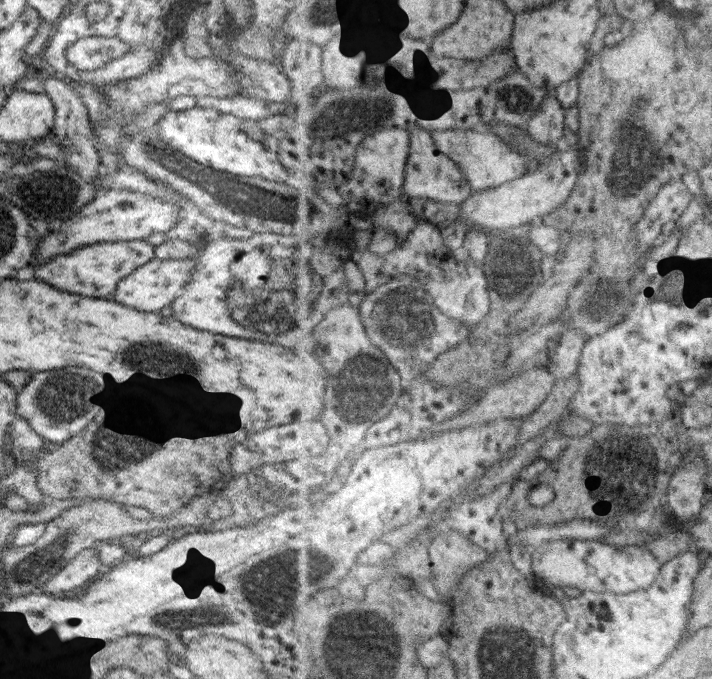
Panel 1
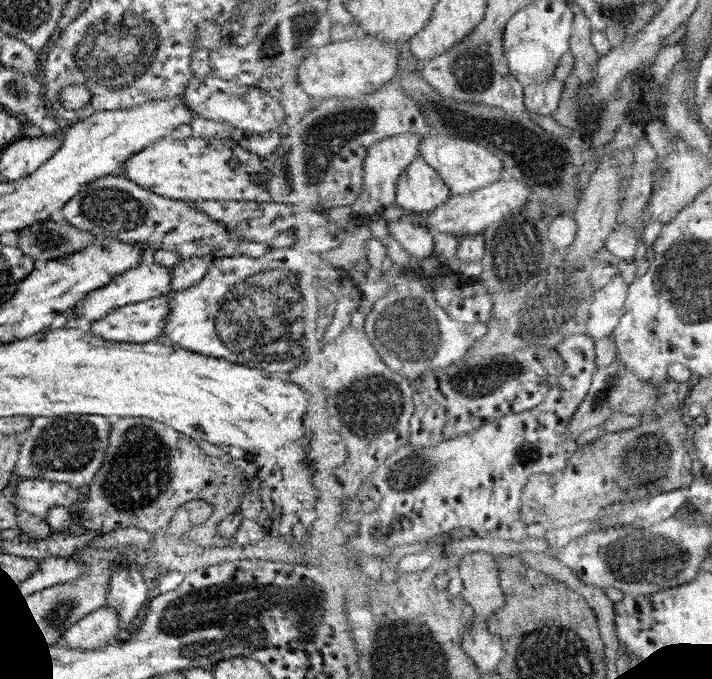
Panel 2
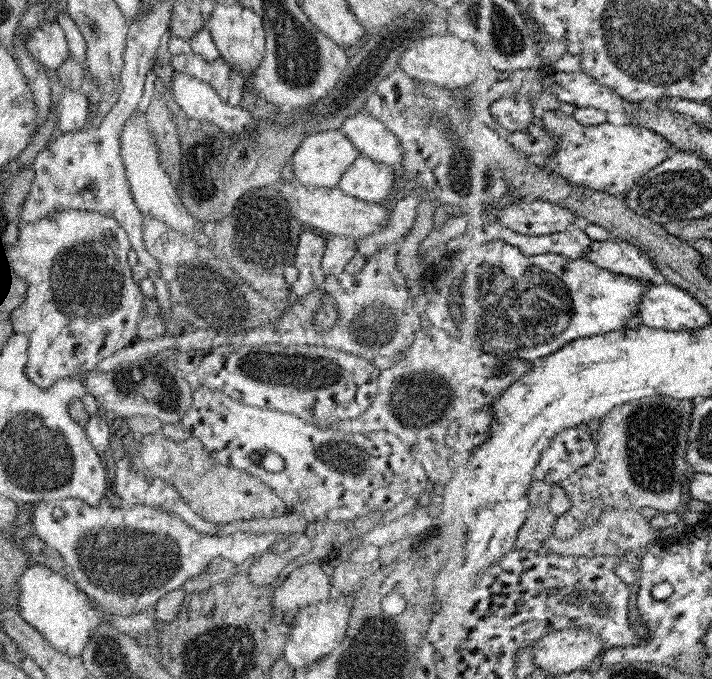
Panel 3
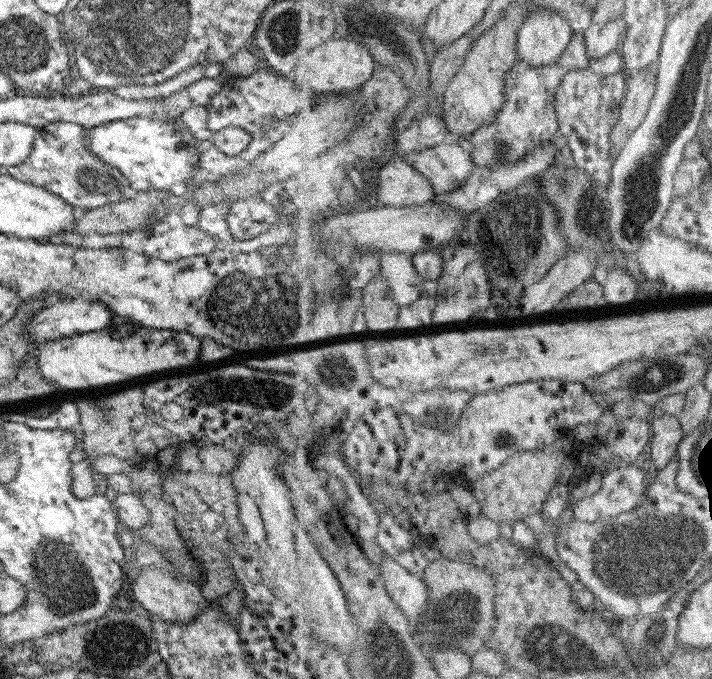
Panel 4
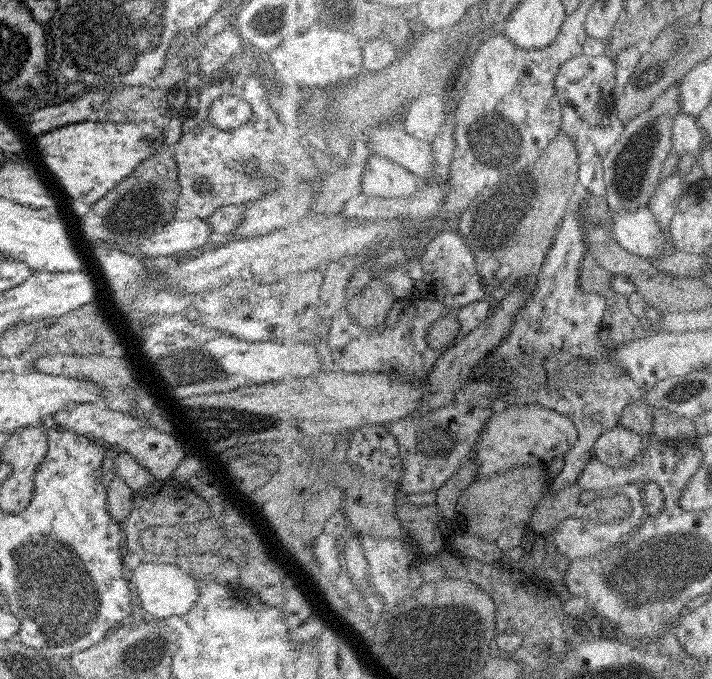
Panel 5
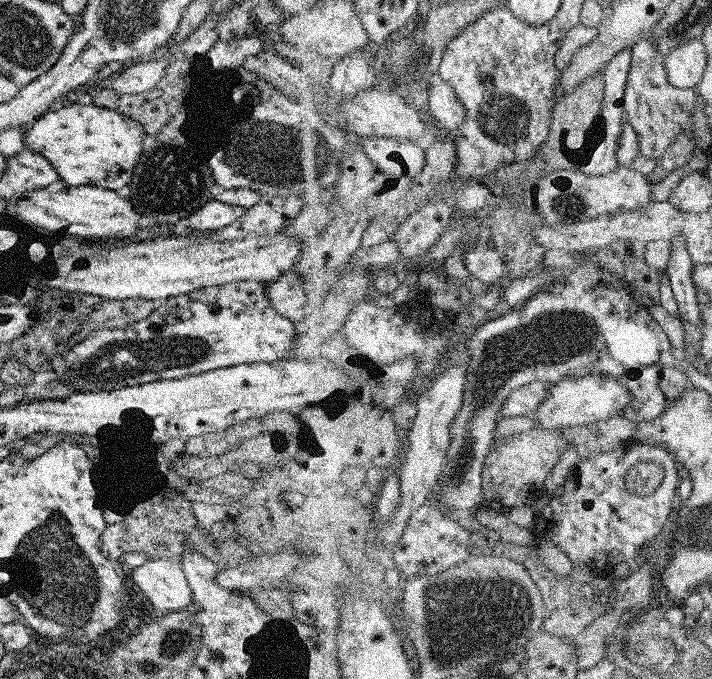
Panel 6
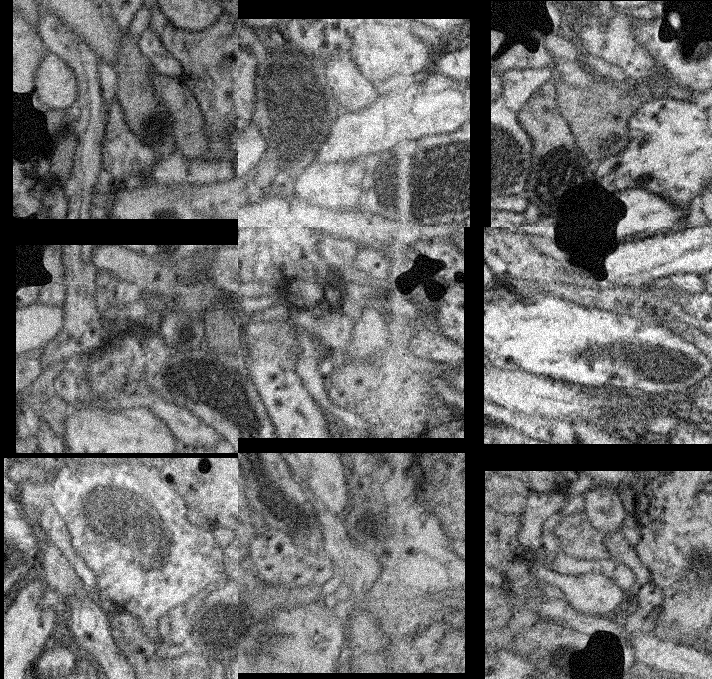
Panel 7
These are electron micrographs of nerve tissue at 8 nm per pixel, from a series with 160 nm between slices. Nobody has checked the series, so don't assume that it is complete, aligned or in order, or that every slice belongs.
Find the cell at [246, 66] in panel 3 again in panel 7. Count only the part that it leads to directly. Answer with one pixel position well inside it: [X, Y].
[186, 6]

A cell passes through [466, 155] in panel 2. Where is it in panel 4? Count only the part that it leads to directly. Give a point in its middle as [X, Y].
[449, 166]

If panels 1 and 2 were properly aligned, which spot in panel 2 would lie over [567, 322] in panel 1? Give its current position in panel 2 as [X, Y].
[576, 319]

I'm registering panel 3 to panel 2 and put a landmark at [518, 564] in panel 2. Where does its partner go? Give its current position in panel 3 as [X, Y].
[270, 560]

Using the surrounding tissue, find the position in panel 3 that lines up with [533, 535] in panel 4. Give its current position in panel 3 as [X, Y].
[224, 542]

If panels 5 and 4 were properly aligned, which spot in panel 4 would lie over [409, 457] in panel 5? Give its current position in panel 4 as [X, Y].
[418, 430]

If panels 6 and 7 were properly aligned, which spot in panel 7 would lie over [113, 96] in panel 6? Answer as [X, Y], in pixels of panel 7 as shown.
[616, 99]

